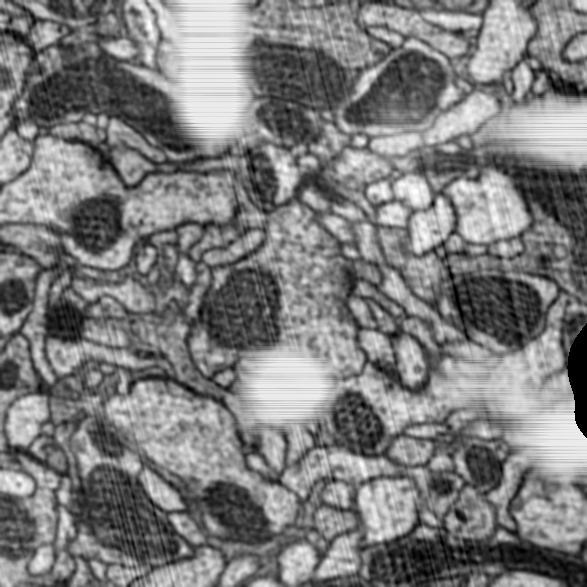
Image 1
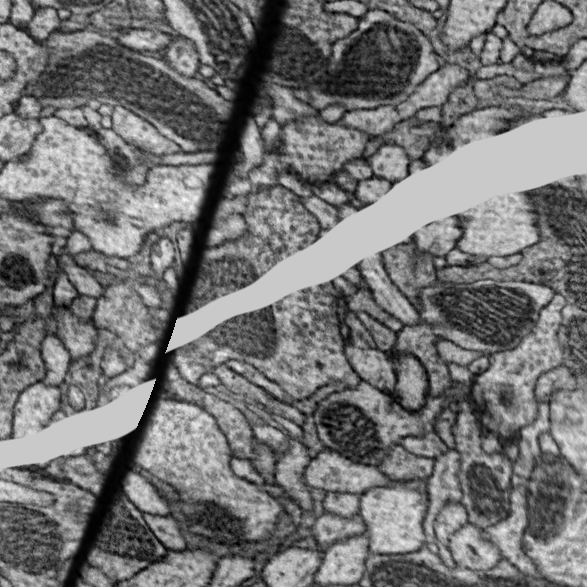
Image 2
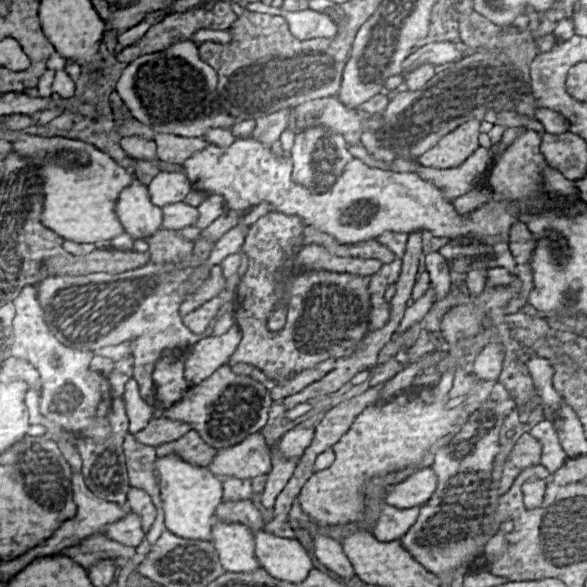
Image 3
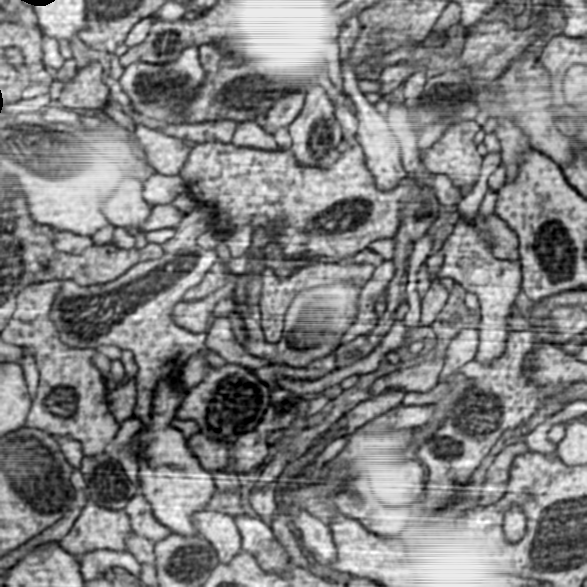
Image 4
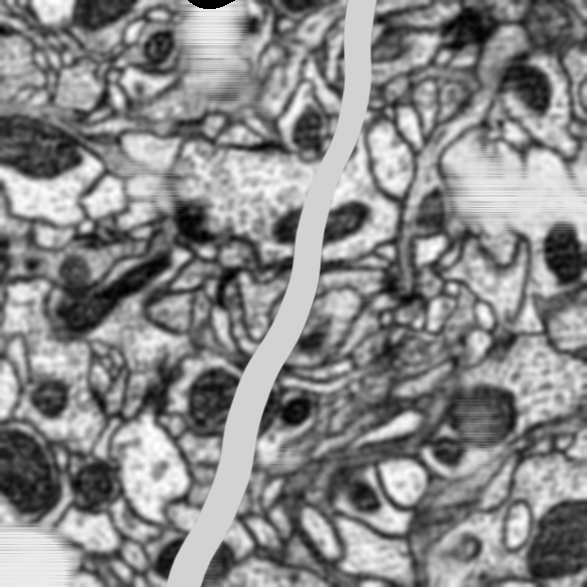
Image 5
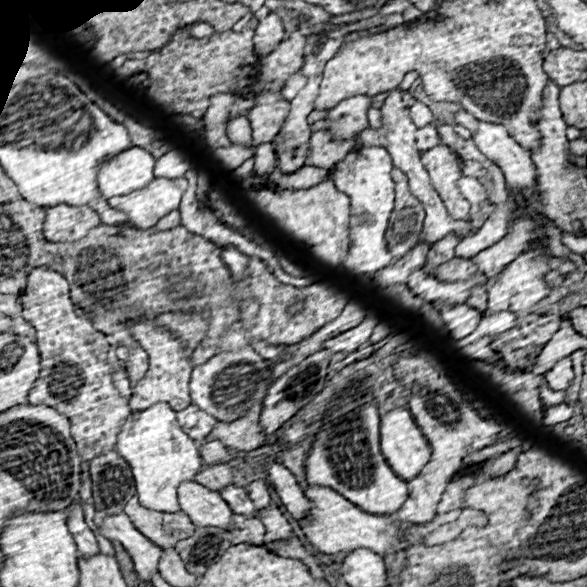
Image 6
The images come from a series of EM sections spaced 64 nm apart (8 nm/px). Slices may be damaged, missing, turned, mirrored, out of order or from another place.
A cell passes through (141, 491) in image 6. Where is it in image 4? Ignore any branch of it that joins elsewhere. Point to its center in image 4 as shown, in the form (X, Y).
(173, 481)

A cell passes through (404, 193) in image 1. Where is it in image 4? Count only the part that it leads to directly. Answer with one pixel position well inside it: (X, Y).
(158, 190)

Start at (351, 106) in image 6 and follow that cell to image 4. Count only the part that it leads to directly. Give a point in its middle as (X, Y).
(391, 79)

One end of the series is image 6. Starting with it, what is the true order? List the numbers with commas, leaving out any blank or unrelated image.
6, 5, 4, 3, 2, 1

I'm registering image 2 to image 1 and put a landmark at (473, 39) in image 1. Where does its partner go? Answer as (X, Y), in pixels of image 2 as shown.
(440, 8)

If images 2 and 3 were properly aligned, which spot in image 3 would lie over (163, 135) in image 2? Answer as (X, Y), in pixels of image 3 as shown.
(435, 146)

